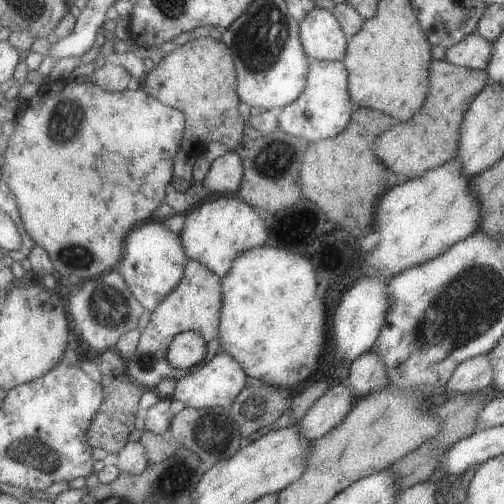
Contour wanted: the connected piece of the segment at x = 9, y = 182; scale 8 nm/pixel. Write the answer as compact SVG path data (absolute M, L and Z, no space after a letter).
M69 77L53 79L39 86L34 98L19 108L18 114L12 119L16 128L10 136L7 152L2 162L2 182L10 188L22 218L27 234L34 240L35 245L42 246L48 252L54 269L65 277L80 279L80 282L98 278L105 273L115 271L124 253L124 244L127 235L132 231L132 226L158 218L157 211L166 197L166 188L173 180L172 167L176 154L181 150L183 136L186 130L185 115L178 109L171 108L156 98L150 97L141 87L137 90L124 90L109 92L99 88L94 82L75 82Z

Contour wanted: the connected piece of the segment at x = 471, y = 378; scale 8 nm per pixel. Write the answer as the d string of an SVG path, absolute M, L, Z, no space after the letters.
M488 355L476 356L462 362L452 374L443 391L449 395L489 391L493 380L493 370Z

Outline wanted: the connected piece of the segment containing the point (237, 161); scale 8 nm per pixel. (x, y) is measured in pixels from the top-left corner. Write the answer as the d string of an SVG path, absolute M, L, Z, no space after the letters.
M228 151L211 163L202 184L212 197L233 196L240 189L243 175L244 168L240 156L234 151Z

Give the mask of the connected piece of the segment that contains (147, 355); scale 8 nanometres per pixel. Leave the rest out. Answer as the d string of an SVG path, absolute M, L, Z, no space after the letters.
M189 259L184 266L184 278L151 313L150 322L141 332L140 341L136 350L134 350L135 357L126 360L129 378L147 390L156 391L157 385L162 380L168 378L178 382L184 375L187 375L190 370L178 370L166 360L166 350L162 345L164 339L172 340L174 336L182 332L196 332L204 338L204 342L206 342L204 362L221 353L218 336L221 309L222 286L220 286L220 277L206 269L206 266L203 266L200 262Z

